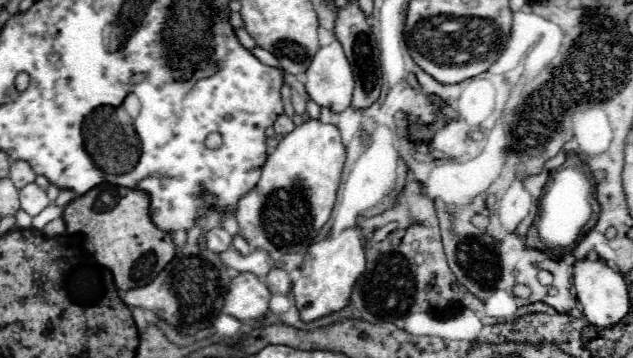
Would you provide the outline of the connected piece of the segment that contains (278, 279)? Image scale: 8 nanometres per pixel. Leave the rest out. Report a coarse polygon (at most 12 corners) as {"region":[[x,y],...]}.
{"region":[[274,268],[266,276],[272,294],[288,294],[288,272]]}

